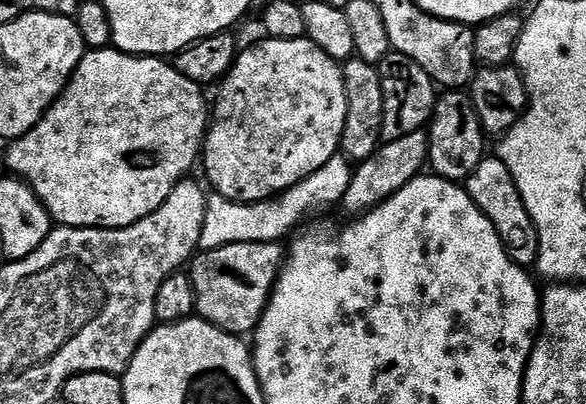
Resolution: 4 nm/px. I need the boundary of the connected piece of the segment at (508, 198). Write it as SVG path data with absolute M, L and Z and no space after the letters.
M485 156L477 168L467 177L465 189L473 204L493 224L497 236L501 236L501 244L505 252L519 266L531 268L539 261L539 237L537 228L525 208L525 200L521 200L521 192L517 192L517 184L513 176L509 176L509 168L497 156Z

